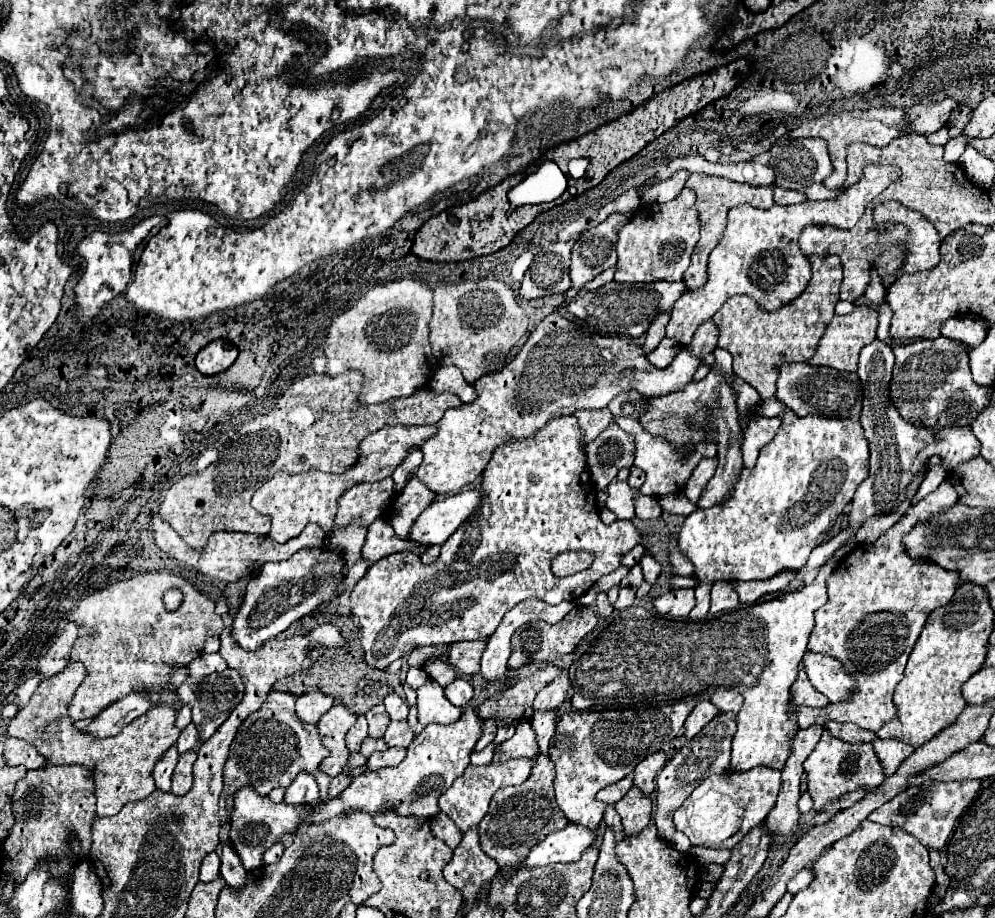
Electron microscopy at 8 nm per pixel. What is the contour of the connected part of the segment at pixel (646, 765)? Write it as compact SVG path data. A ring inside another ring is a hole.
M662 750L644 758L634 770L634 786L640 788L644 794L652 794L656 788L656 774L662 770L664 762L666 754Z

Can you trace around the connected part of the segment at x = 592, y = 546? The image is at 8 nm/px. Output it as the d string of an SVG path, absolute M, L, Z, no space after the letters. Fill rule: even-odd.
M558 416L548 420L534 436L502 444L502 448L494 450L490 464L482 472L480 512L474 512L474 516L470 516L470 520L466 520L466 524L442 544L438 564L426 566L414 552L390 554L372 564L366 576L350 592L350 610L360 622L360 646L364 650L364 662L370 668L386 670L390 662L418 646L488 638L498 628L502 616L524 598L536 596L550 604L576 600L598 578L614 572L620 564L632 568L640 562L644 546L636 546L642 536L634 524L628 520L616 520L612 526L602 524L594 500L596 488L588 476L586 454L580 448L580 442L582 430L578 428L576 416ZM564 550L594 550L598 556L590 568L558 578L552 574L550 562Z

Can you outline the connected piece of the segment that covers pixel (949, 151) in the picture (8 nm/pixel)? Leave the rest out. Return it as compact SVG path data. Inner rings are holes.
M960 134L960 136L956 136L956 138L950 138L950 140L948 140L948 144L944 146L944 158L946 158L946 162L956 164L956 162L958 162L958 158L962 156L962 152L964 152L966 144L968 144L968 140L966 140L966 136L964 136L964 134Z

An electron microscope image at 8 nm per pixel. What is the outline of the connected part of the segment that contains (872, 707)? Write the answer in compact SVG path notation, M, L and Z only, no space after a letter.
M944 480L932 494L928 494L922 502L918 502L916 506L908 508L908 514L904 514L888 532L884 532L874 544L858 544L846 558L842 558L838 562L838 566L834 568L832 576L826 580L826 588L828 588L828 602L816 610L816 626L810 634L807 648L818 654L830 654L836 660L842 662L844 670L850 674L856 674L856 684L858 690L854 692L854 696L846 702L840 704L828 704L824 708L806 708L806 706L798 706L794 712L798 716L798 726L800 728L808 728L810 724L824 724L826 720L836 720L836 722L854 722L860 728L872 730L876 732L882 724L890 722L894 718L894 702L892 702L892 694L896 684L902 680L904 676L904 666L906 660L930 616L930 612L934 612L934 608L940 608L942 604L948 604L950 598L954 596L954 590L958 586L958 574L950 572L950 570L942 570L936 564L930 562L916 562L910 556L904 554L902 550L902 538L912 530L912 526L918 520L926 520L932 514L940 514L946 512L948 508L952 508L958 502L958 494L952 488L952 484L948 480Z

